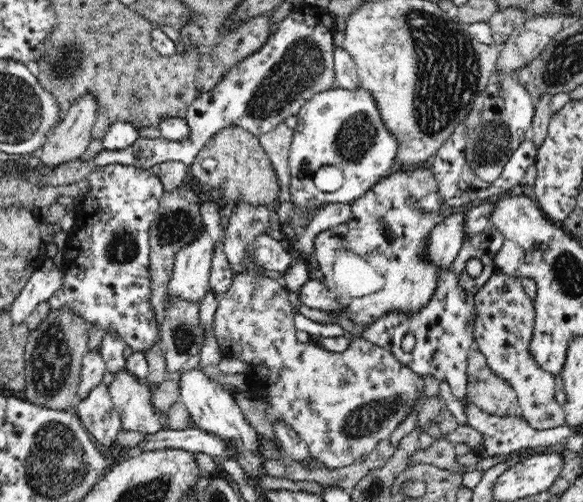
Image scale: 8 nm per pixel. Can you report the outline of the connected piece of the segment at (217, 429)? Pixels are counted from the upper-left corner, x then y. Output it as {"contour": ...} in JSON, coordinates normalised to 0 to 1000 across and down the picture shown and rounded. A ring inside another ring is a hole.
{"contour":[[[341,733],[309,739],[307,745],[307,799],[314,801],[321,821],[324,821],[328,845],[333,851],[367,863],[381,871],[386,878],[395,878],[398,890],[408,898],[407,918],[419,934],[420,946],[448,946],[453,942],[448,926],[451,912],[444,908],[444,873],[441,859],[427,849],[427,841],[417,829],[413,815],[407,809],[400,789],[389,781],[386,769],[376,765],[372,757],[358,753]]]}

